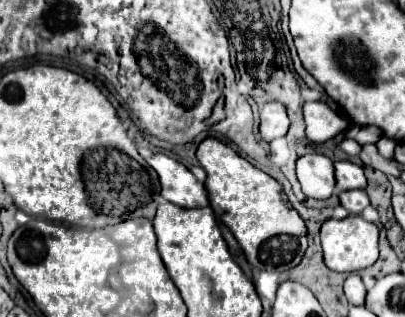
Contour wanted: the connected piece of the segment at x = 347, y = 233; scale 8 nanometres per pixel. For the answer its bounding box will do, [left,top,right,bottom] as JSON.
[321,216,379,272]

